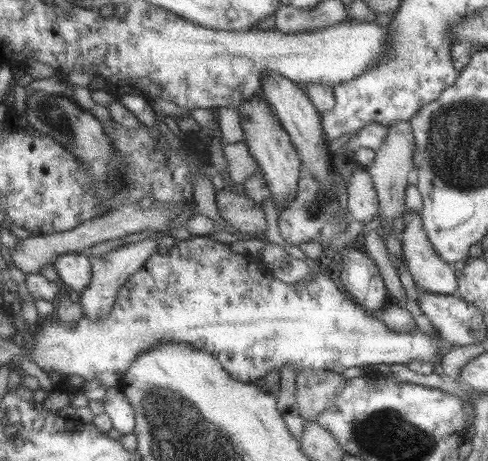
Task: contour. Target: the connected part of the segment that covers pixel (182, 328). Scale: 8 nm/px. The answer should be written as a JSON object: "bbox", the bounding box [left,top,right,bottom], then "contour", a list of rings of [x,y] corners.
{"bbox":[32,235,450,388],"contour":[[[208,235],[196,236],[188,238],[188,240],[177,241],[174,246],[168,248],[168,254],[162,255],[158,252],[149,256],[146,263],[136,274],[132,274],[130,279],[126,281],[119,290],[116,302],[113,304],[110,314],[99,320],[98,322],[92,322],[89,318],[83,316],[79,319],[76,324],[63,324],[62,322],[52,322],[49,320],[41,320],[39,325],[33,330],[33,342],[32,342],[32,358],[42,370],[46,372],[59,372],[64,376],[78,375],[85,378],[86,381],[95,380],[99,382],[105,388],[120,386],[120,380],[126,370],[129,369],[130,363],[136,358],[142,351],[149,348],[154,348],[158,344],[164,344],[164,342],[178,342],[178,344],[190,344],[192,348],[200,348],[200,350],[206,350],[206,352],[212,353],[220,364],[224,367],[226,372],[230,373],[232,378],[238,379],[242,382],[256,383],[258,378],[265,377],[268,372],[272,370],[278,370],[282,368],[283,364],[291,363],[294,366],[294,372],[297,375],[302,369],[316,369],[316,370],[329,370],[340,374],[343,374],[346,368],[351,366],[364,367],[365,365],[372,365],[378,367],[380,370],[384,370],[391,364],[408,364],[414,360],[422,362],[434,363],[439,354],[446,354],[450,348],[449,344],[441,335],[438,338],[432,338],[428,336],[424,330],[420,330],[416,326],[414,332],[410,334],[402,334],[394,332],[387,325],[379,319],[378,315],[371,315],[367,313],[366,309],[358,306],[353,299],[348,300],[347,292],[342,292],[336,282],[332,280],[331,274],[318,274],[318,276],[310,276],[304,281],[297,282],[296,284],[286,284],[274,277],[271,274],[269,268],[258,258],[250,259],[248,256],[241,256],[232,251],[230,244],[222,244],[222,242],[216,242],[212,240]]]}

